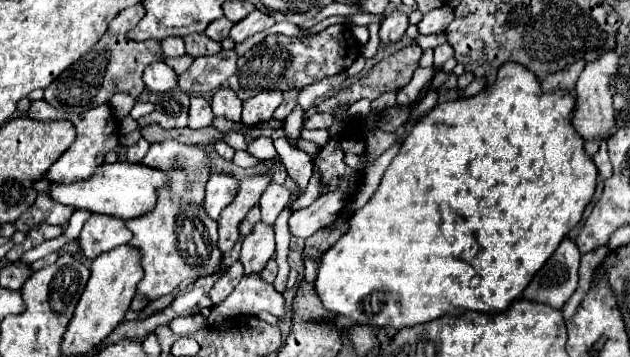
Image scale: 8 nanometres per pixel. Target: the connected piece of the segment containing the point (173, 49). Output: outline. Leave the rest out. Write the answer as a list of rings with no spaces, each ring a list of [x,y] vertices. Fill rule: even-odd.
[[[170,36],[162,40],[162,50],[166,58],[176,58],[184,54],[184,40],[180,36]]]

